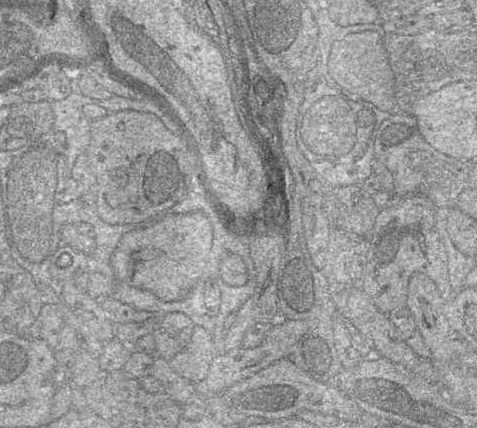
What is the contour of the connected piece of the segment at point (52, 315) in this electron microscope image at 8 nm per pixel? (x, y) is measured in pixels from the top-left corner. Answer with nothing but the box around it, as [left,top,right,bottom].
[22,304,65,350]

